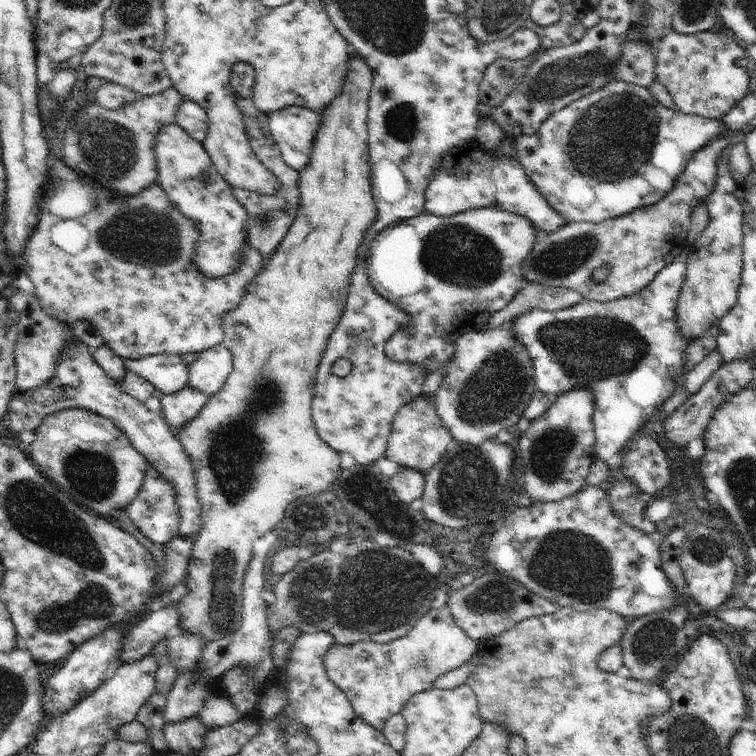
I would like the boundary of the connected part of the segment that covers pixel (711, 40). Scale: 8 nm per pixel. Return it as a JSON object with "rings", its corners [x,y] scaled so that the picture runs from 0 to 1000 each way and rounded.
{"rings":[[[950,38],[926,42],[926,45],[915,48],[897,45],[897,42],[886,40],[869,56],[865,74],[866,104],[884,118],[886,127],[892,131],[892,138],[902,151],[929,152],[931,156],[954,159],[993,122],[989,116],[989,111],[992,111],[989,89],[995,85],[988,66],[959,46],[958,42],[951,42]]]}

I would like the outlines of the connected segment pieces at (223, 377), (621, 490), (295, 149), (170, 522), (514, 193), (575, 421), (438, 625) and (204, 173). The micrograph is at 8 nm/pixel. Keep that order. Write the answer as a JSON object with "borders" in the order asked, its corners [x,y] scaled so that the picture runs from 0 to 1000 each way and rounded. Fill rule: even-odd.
{"borders":[[[[294,455],[286,456],[271,466],[265,466],[262,476],[250,484],[249,511],[265,516],[270,524],[278,526],[294,516],[307,489],[307,468]]],[[[820,638],[804,652],[810,675],[827,687],[825,693],[844,698],[852,706],[866,708],[870,696],[852,677],[858,669],[858,660],[857,655],[844,648],[841,640],[835,643]]],[[[386,139],[357,148],[353,155],[357,177],[370,194],[376,214],[389,225],[405,222],[415,196],[415,183],[423,172],[426,151]]],[[[198,619],[193,624],[193,632],[188,638],[183,656],[169,667],[165,677],[175,688],[177,696],[193,709],[201,718],[221,720],[235,706],[238,683],[235,683],[235,664],[233,664],[233,648],[225,635],[214,632],[206,619]]],[[[627,185],[620,192],[598,196],[585,206],[585,212],[579,214],[582,222],[563,249],[560,274],[562,280],[579,287],[595,287],[634,274],[659,275],[675,283],[688,283],[696,291],[701,291],[706,296],[706,307],[714,304],[730,310],[738,302],[749,299],[749,288],[725,272],[725,267],[717,262],[717,257],[704,243],[685,212],[679,206],[644,206],[643,214],[634,216],[631,204],[639,200],[643,201]]],[[[754,516],[739,522],[733,536],[704,557],[696,571],[685,574],[681,586],[693,616],[690,632],[706,667],[754,659],[776,643],[782,618],[790,610],[783,558],[788,526],[783,521],[783,516]]],[[[593,799],[582,807],[569,807],[537,841],[512,851],[495,848],[471,848],[464,853],[442,851],[427,870],[431,894],[447,909],[463,927],[474,950],[504,967],[509,955],[522,944],[530,943],[545,921],[573,910],[573,902],[597,886],[616,878],[631,862],[632,849],[623,845],[615,833],[606,831]]],[[[222,164],[206,180],[204,204],[209,225],[205,243],[220,254],[225,270],[230,270],[235,280],[262,296],[265,315],[259,320],[257,349],[272,368],[280,370],[296,368],[315,357],[320,349],[320,328],[327,321],[323,296],[328,283],[310,259],[307,246],[283,222],[267,189],[251,183],[235,164]]]]}

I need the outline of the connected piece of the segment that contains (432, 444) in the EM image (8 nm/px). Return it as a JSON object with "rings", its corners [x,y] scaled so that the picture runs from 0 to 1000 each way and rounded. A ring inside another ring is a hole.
{"rings":[[[554,522],[524,548],[519,570],[511,585],[508,603],[525,616],[545,619],[545,622],[565,627],[587,603],[587,598],[593,597],[598,583],[595,569],[585,563],[582,550],[577,548],[577,537],[574,537],[571,525]]]}

